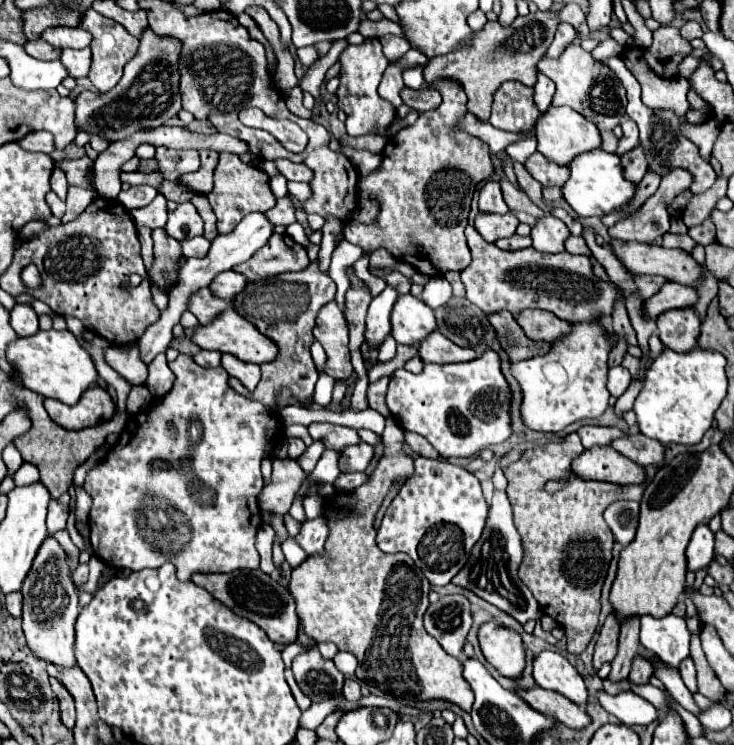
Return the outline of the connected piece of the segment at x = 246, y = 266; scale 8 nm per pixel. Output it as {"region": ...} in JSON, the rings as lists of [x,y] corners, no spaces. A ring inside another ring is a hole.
{"region":[[[274,234],[264,248],[234,270],[244,274],[248,280],[260,280],[282,272],[300,272],[306,270],[308,264],[310,260],[304,246],[296,244],[288,234]]]}

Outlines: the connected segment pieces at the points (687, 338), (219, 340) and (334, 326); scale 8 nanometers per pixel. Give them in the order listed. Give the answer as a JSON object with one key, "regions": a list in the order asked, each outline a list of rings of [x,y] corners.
{"regions":[[[[692,308],[668,310],[658,316],[658,336],[674,352],[690,352],[700,334],[700,318]]],[[[232,308],[224,310],[224,314],[220,314],[220,318],[214,318],[210,324],[206,326],[196,326],[192,338],[190,338],[196,346],[200,346],[202,350],[218,350],[218,352],[228,352],[234,354],[236,358],[244,360],[244,362],[252,362],[252,364],[264,364],[276,358],[276,344],[272,340],[268,340],[266,336],[262,336],[246,318],[238,316]]],[[[336,300],[328,302],[320,308],[316,326],[314,326],[314,338],[324,346],[326,350],[326,366],[324,372],[328,376],[344,378],[352,376],[352,364],[350,364],[350,350],[348,350],[348,328],[342,310],[338,308]]]]}

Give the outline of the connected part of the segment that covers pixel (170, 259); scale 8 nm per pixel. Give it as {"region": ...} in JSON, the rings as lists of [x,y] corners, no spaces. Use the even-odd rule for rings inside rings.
{"region":[[[154,230],[154,262],[148,270],[148,276],[156,288],[160,288],[164,294],[168,294],[168,286],[176,282],[178,276],[178,260],[182,258],[180,242],[174,238],[168,238],[164,230]]]}

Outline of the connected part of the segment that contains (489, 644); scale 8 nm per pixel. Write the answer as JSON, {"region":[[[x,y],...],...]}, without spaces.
{"region":[[[490,620],[478,628],[478,644],[484,658],[508,678],[518,678],[524,670],[524,644],[518,632]]]}

